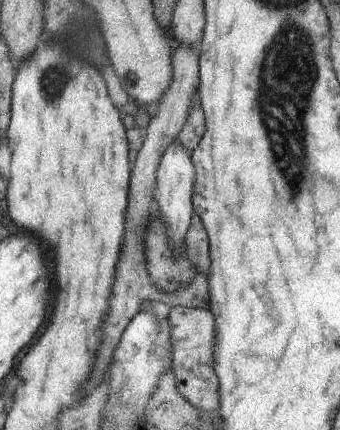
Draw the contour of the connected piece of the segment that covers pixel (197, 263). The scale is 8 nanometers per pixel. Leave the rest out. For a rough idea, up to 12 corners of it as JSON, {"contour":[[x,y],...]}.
{"contour":[[194,213],[184,238],[187,257],[196,271],[209,275],[209,238]]}

